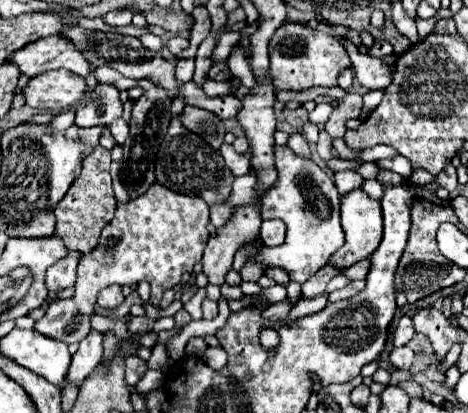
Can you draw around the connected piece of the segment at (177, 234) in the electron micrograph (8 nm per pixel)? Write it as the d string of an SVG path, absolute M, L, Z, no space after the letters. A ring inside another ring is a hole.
M158 182L138 196L138 200L116 204L114 220L102 230L98 246L80 258L74 296L68 300L52 300L34 330L66 344L78 344L92 330L90 318L94 314L98 292L110 284L134 286L146 280L150 284L152 306L158 308L164 290L174 288L180 282L180 276L192 272L192 266L202 260L204 246L210 238L208 210L210 208L202 198L172 192Z

